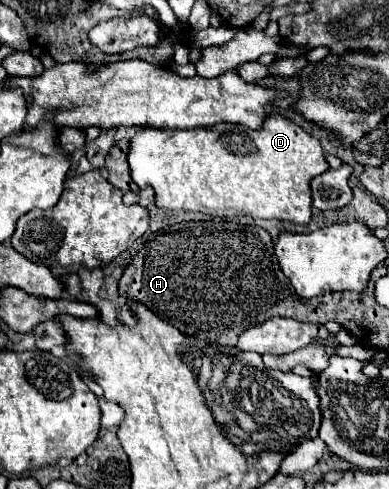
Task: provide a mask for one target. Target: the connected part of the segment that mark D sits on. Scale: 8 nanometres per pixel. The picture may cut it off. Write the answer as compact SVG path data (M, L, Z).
M269 114L259 130L237 124L219 124L213 128L169 130L169 128L139 128L129 140L131 178L139 188L151 184L155 188L155 204L167 210L193 212L223 212L227 216L277 218L295 224L311 222L311 190L309 182L327 172L329 164L317 138L281 114Z

